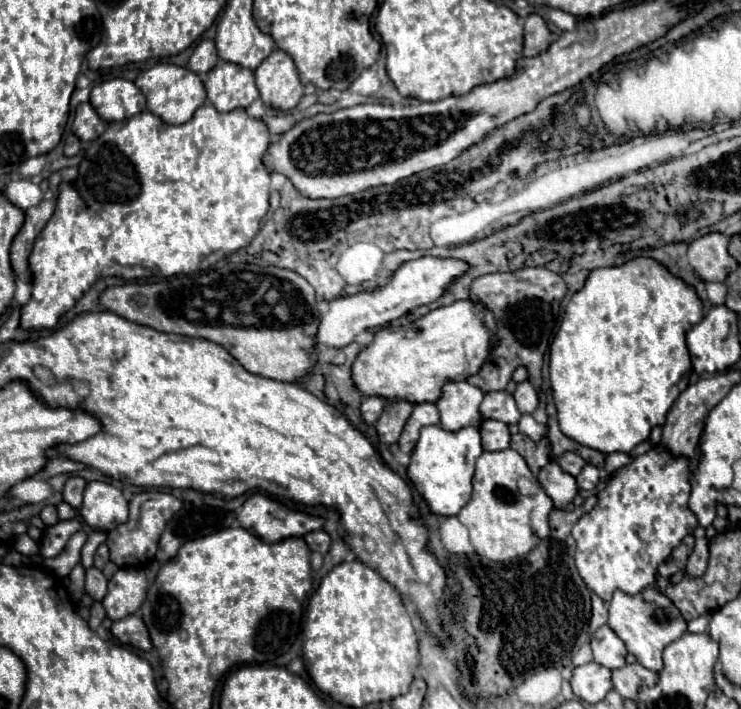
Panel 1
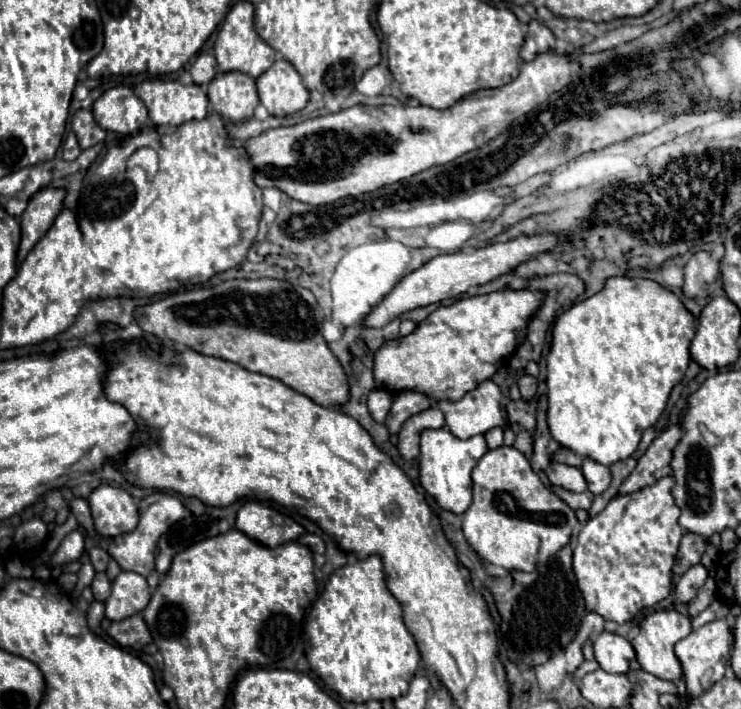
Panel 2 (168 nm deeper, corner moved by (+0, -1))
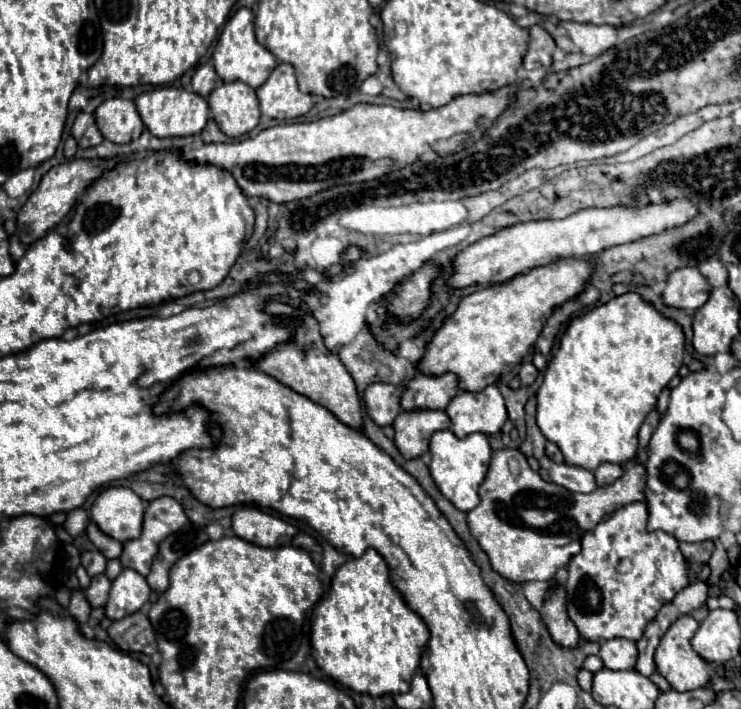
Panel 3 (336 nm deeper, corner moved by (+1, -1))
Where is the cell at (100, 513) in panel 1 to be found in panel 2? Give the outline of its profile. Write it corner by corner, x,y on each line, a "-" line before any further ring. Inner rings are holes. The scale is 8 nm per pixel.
99,485
89,495
95,529
103,537
117,537
131,533
139,523
139,511
133,497
113,485

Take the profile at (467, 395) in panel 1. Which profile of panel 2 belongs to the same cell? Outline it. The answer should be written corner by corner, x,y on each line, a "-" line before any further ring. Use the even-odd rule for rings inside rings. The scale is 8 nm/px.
493,381
481,383
459,401
439,401
437,407
443,411
449,431
459,439
469,439
505,425
501,391

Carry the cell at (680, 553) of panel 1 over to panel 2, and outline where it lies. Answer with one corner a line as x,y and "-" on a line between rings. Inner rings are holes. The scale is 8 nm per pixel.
685,533
679,545
677,561
675,561
675,573
683,575
689,567
697,565
701,561
701,555
705,553
707,541
695,533

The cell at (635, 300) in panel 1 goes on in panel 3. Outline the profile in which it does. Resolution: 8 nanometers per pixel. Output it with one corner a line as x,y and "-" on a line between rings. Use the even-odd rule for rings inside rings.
624,293
592,311
574,317
560,347
544,373
544,383
538,389
536,421
542,435
556,443
564,453
566,463
594,471
602,463
624,463
636,455
638,429
646,415
656,407
662,389
678,375
684,357
684,331
674,321
654,309
638,293

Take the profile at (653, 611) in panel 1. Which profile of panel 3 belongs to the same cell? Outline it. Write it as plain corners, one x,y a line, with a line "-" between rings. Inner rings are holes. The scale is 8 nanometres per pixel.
682,615
680,619
676,619
670,629
662,635
656,653
654,653
654,663
656,663
656,671
672,685
672,689
676,691
690,691
690,689
698,689
698,687
706,687
708,679
710,679
710,671
718,671
724,673
722,669
712,667
710,663
706,663
704,659
700,659
690,645
692,635
696,633
698,623
690,617
690,615

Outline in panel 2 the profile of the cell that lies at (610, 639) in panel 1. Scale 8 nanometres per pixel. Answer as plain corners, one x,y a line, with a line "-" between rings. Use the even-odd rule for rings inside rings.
603,631
597,641
595,641
595,659
599,663
599,667
607,673
627,673
629,671
629,663
635,659
635,647
631,645
629,639
615,635
615,633
607,633

